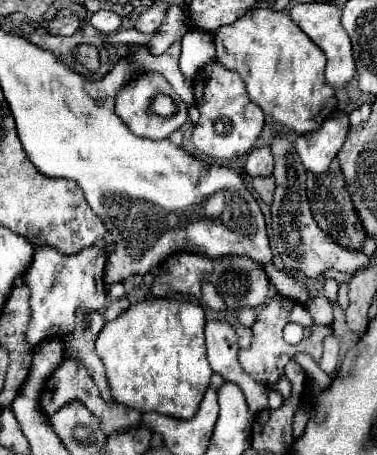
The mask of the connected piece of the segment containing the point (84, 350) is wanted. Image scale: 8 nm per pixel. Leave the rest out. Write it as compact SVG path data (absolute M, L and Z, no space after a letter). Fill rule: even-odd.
M78 311L74 331L64 337L64 349L66 349L66 357L78 359L78 363L82 363L88 369L90 377L94 379L94 383L98 385L98 389L102 393L102 399L110 401L110 389L108 389L104 365L94 351L94 341L98 337L100 329L104 327L104 323L106 323L106 319L96 311ZM84 317L90 317L88 329L84 329L84 325L82 325Z

